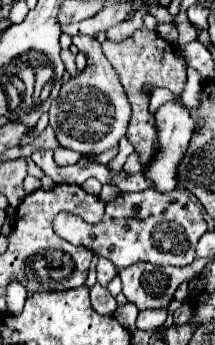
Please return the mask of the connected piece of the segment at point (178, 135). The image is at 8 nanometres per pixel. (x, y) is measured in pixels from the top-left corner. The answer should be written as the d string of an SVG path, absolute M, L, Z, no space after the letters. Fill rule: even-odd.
M178 101L176 103L166 103L156 113L156 129L158 129L156 153L152 155L152 161L148 163L148 167L144 171L144 177L148 181L152 181L154 191L170 193L176 187L176 179L174 179L176 177L176 165L180 163L180 159L182 159L182 155L188 147L188 141L190 141L192 131L194 131L194 121L192 121L188 109L184 105L180 105Z

